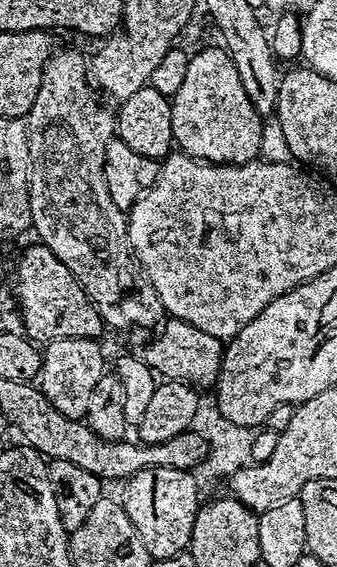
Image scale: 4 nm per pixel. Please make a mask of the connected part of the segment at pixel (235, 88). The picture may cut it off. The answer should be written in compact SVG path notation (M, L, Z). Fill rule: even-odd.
M217 47L202 48L191 55L188 70L184 73L184 82L171 99L174 144L189 156L197 160L207 160L209 164L247 164L250 160L259 159L264 120L252 106L248 94L244 92L240 74L236 74L236 62L232 62L225 47Z

